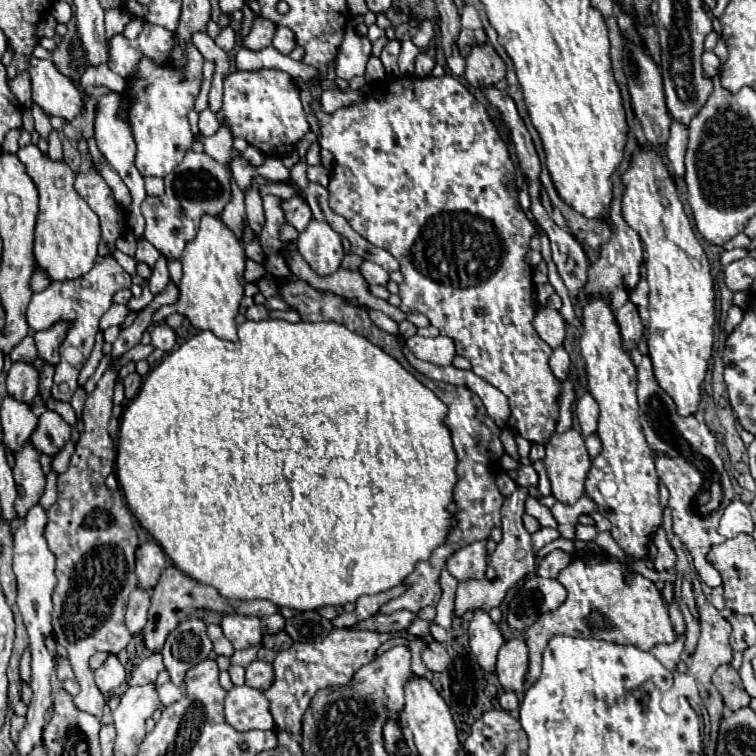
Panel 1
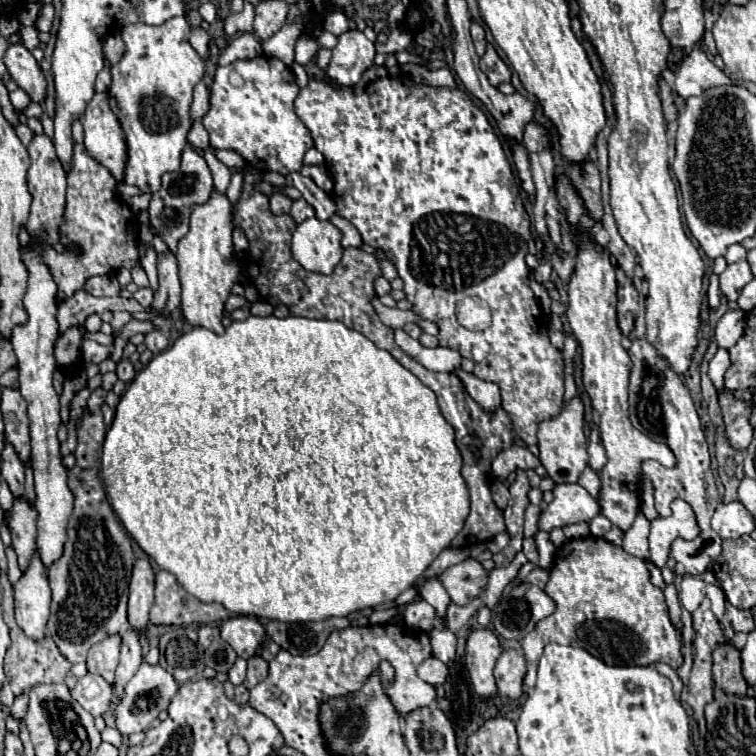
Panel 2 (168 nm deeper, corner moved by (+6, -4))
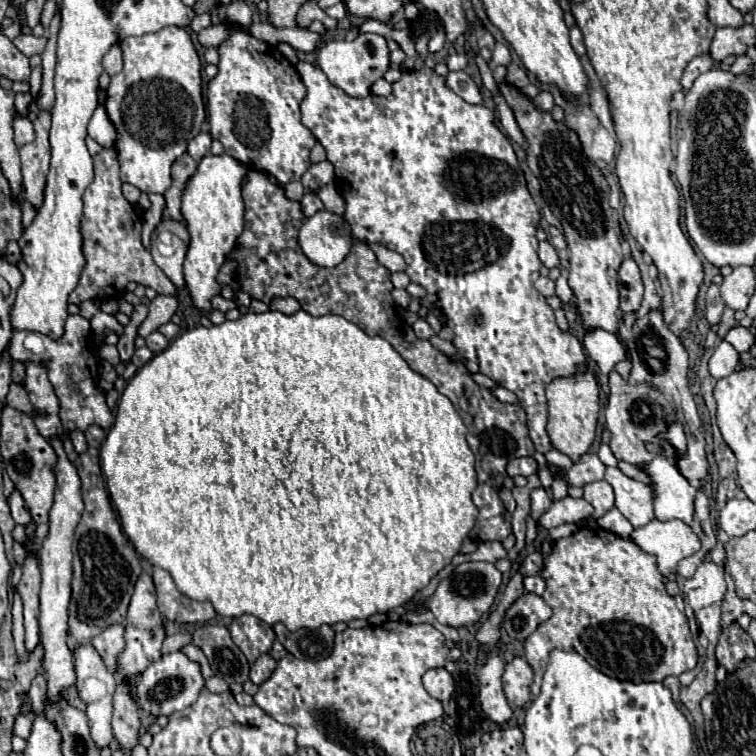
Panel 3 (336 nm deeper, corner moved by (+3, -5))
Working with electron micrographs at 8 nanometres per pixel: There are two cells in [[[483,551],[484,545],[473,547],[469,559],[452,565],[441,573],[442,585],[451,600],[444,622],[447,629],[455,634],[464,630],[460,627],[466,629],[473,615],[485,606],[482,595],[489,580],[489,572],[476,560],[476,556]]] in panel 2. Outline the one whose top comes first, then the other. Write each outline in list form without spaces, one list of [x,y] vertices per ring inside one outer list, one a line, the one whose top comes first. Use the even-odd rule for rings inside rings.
[[[484,545],[473,547],[469,559],[452,565],[441,573],[441,582],[450,596],[451,603],[466,606],[475,597],[483,595],[489,572],[476,560],[476,556],[483,551]]]
[[[478,596],[472,599],[466,606],[458,606],[455,603],[451,603],[448,606],[448,610],[445,613],[444,622],[447,624],[447,629],[457,634],[457,632],[464,630],[464,627],[468,627],[469,620],[476,614],[481,608],[485,606],[483,597]]]

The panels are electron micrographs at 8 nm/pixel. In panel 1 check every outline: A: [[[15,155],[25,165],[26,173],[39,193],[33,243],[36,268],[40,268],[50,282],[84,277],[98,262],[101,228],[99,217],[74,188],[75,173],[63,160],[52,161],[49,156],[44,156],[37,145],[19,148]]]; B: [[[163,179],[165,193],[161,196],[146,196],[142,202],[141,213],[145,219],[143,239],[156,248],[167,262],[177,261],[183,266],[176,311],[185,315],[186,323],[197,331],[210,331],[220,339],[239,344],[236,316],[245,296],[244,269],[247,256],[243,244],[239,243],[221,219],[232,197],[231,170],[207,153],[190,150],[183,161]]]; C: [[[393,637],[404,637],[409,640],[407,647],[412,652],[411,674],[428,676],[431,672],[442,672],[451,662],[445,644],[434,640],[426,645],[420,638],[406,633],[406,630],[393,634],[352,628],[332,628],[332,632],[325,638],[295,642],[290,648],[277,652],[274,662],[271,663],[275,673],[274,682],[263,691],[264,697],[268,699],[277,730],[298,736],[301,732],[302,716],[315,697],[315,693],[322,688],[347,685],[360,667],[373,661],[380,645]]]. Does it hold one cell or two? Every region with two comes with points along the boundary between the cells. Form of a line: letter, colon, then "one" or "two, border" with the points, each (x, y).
A: one
B: two, border (220, 217), (206, 214), (200, 220), (194, 238), (183, 248), (181, 261)
C: two, border (426, 645), (420, 655), (420, 660), (429, 672)

